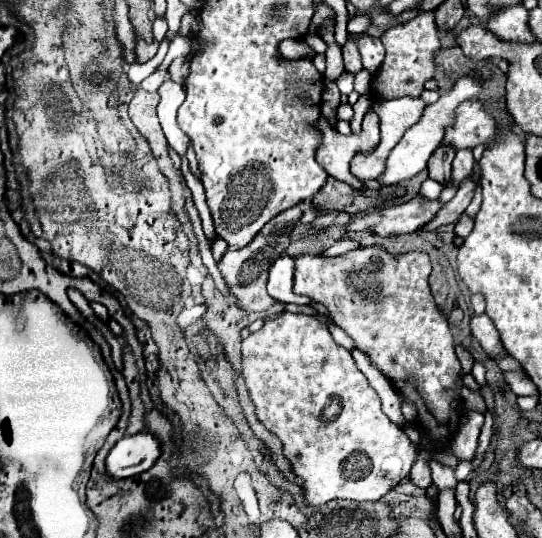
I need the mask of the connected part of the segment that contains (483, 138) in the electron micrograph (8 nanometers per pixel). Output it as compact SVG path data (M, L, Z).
M464 101L456 111L456 123L446 129L444 141L446 145L454 145L456 149L474 149L480 143L490 141L498 133L498 123L480 101Z

